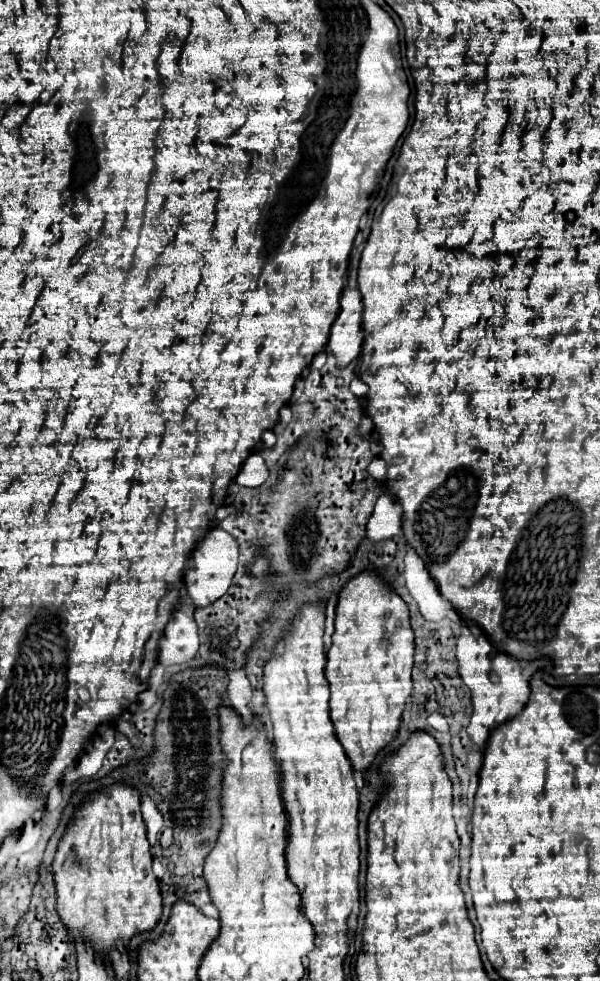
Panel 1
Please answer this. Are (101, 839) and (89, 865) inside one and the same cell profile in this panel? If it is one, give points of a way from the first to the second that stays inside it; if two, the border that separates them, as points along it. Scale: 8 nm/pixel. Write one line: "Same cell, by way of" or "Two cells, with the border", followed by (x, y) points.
Same cell, by way of (93, 852)

